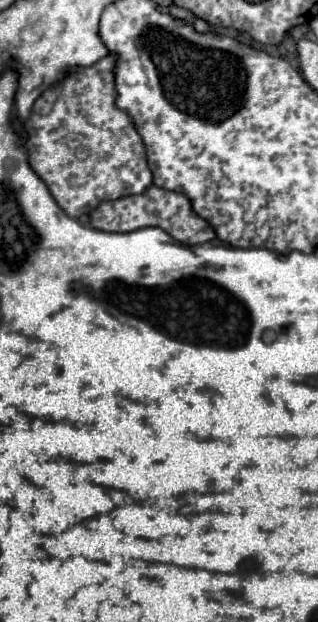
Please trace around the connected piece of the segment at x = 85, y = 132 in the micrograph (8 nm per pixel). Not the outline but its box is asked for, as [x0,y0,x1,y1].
[26,53,152,215]

